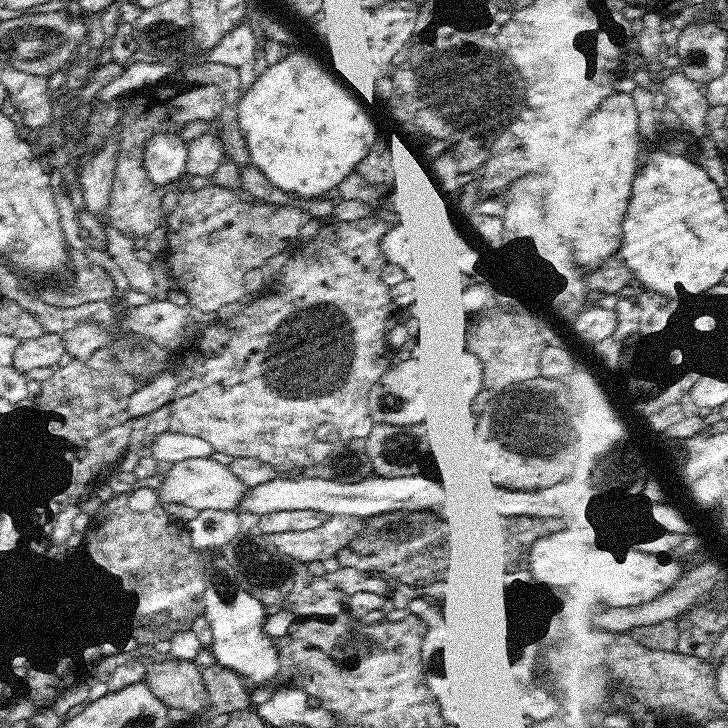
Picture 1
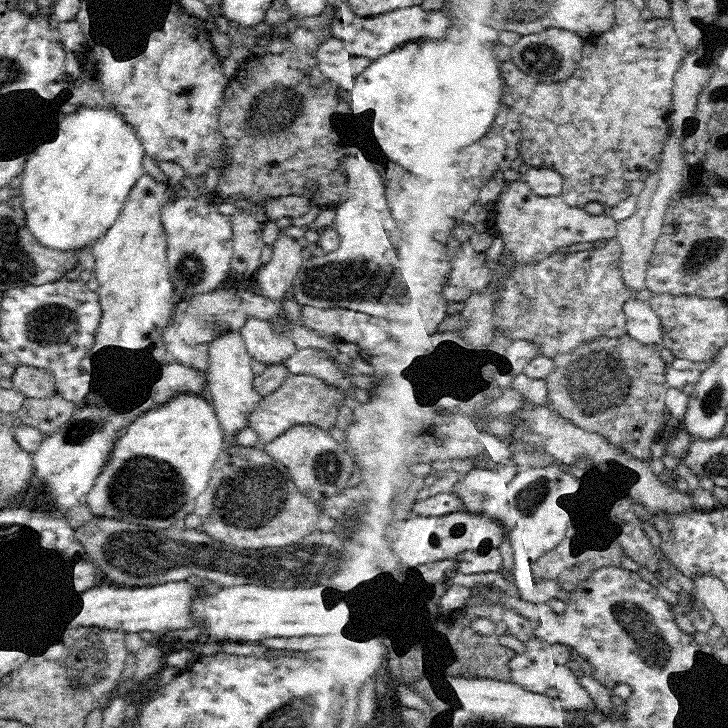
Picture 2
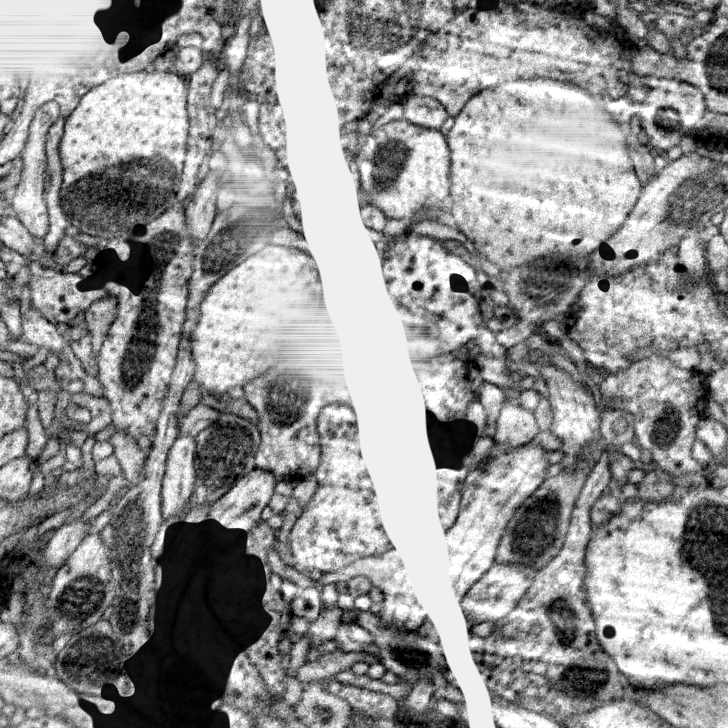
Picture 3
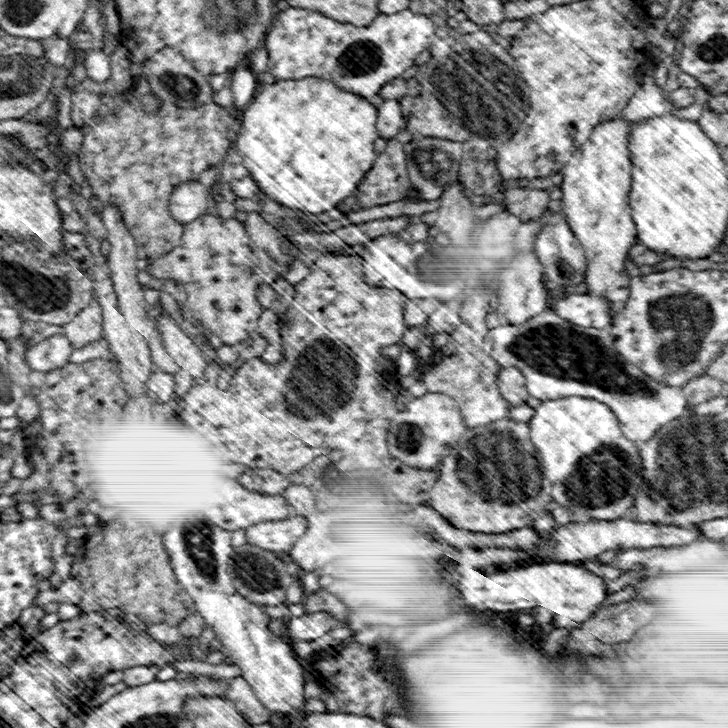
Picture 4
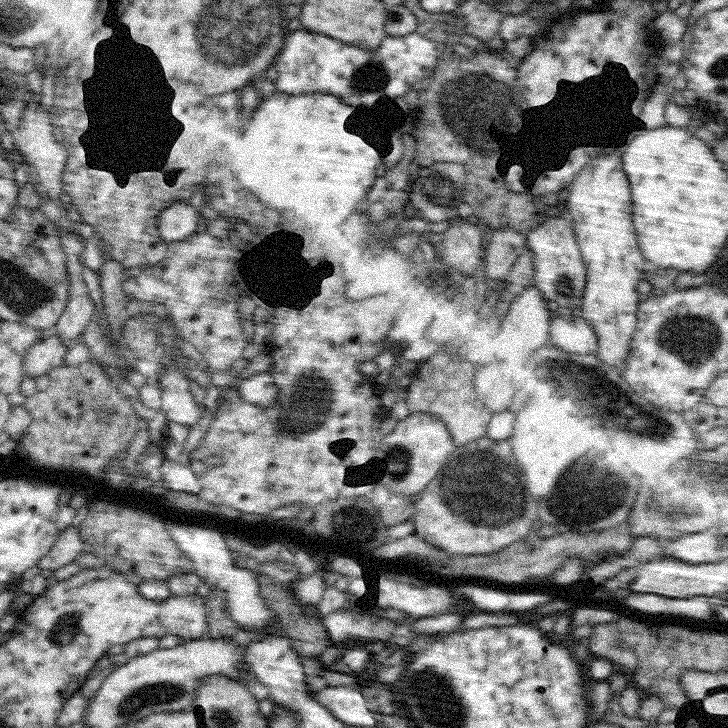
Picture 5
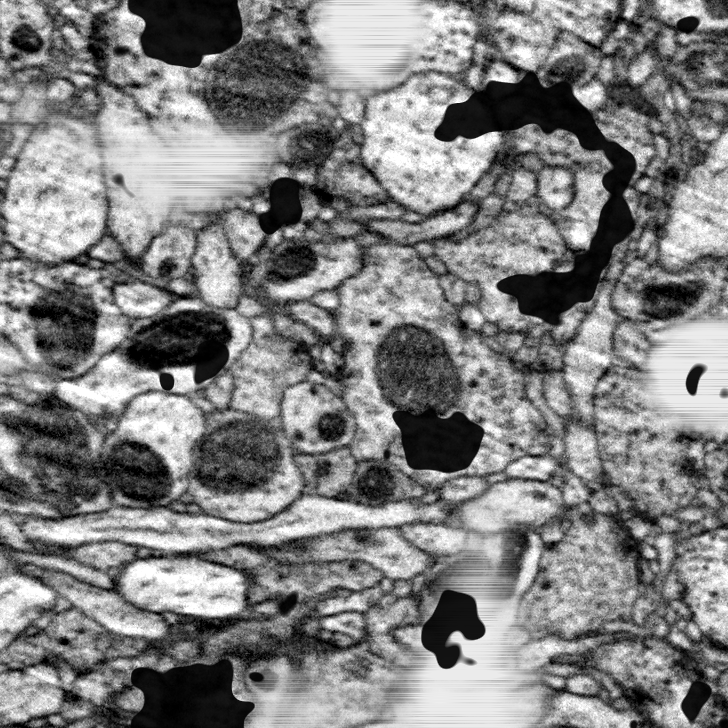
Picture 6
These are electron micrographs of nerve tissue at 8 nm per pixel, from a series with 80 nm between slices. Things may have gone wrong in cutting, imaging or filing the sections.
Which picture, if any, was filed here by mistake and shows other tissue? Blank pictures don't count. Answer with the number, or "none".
3

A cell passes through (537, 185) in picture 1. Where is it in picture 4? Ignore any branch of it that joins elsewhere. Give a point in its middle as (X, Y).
(521, 295)

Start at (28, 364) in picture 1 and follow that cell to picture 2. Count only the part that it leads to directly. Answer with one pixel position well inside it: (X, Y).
(643, 323)

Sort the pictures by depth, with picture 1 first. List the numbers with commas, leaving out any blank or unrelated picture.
1, 6, 4, 5, 2

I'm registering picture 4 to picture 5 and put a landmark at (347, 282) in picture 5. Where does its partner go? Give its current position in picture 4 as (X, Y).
(357, 273)

